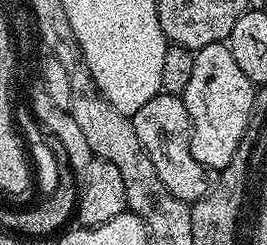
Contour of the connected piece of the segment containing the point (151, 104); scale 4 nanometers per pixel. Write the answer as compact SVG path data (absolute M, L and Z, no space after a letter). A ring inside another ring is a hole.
M157 93L132 114L131 120L141 146L147 151L160 181L173 195L186 203L204 197L211 188L210 172L190 153L190 116L184 98L178 94Z

